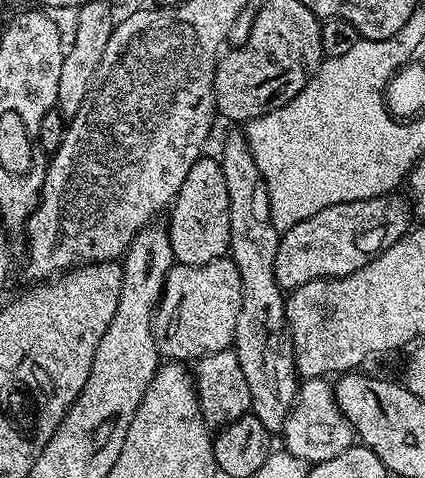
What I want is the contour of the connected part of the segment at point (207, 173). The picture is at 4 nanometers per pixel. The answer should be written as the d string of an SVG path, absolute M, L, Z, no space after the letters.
M203 156L196 164L192 164L192 172L188 172L180 192L174 197L169 214L168 229L175 263L183 266L203 266L223 257L229 251L228 184L224 184L222 163L217 157Z

